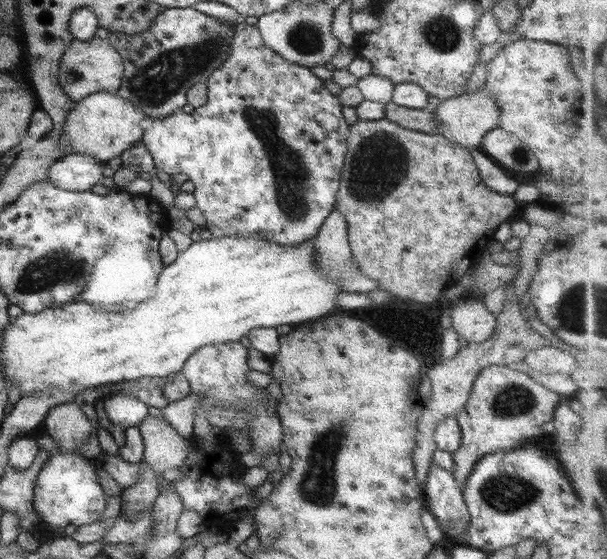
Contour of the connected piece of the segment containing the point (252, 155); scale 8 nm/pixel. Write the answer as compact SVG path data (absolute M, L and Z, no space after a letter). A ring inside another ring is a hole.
M241 20L233 27L233 37L229 43L229 55L223 61L221 68L214 70L207 78L208 100L204 105L197 107L193 113L187 115L182 110L175 111L165 118L154 118L151 129L144 131L142 142L151 153L158 172L172 174L186 174L188 180L195 185L193 192L196 207L207 219L205 229L214 238L235 237L237 235L249 239L260 239L267 243L276 243L281 247L297 247L319 233L323 222L336 209L336 195L342 178L342 167L345 164L347 152L347 139L351 125L345 122L341 102L325 88L325 81L321 80L311 71L311 68L295 64L273 52L260 34L256 25L251 25Z

